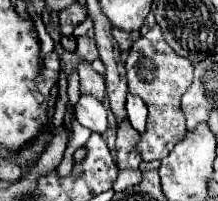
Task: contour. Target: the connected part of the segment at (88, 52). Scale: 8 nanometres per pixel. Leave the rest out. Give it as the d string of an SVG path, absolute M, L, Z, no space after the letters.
M77 38L75 54L77 54L81 60L87 60L87 62L93 62L95 58L99 58L97 46L95 46L95 42L93 42L91 38Z

